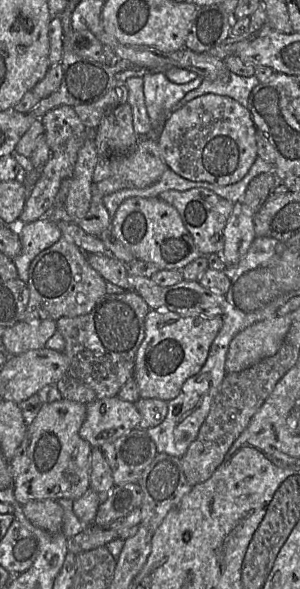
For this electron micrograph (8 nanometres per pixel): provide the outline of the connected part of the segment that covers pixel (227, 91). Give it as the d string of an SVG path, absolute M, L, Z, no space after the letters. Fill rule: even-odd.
M231 73L228 83L203 79L201 85L195 90L188 92L175 108L180 108L187 102L209 93L230 97L248 108L249 95L259 83L260 81L255 75L242 77L235 73Z

